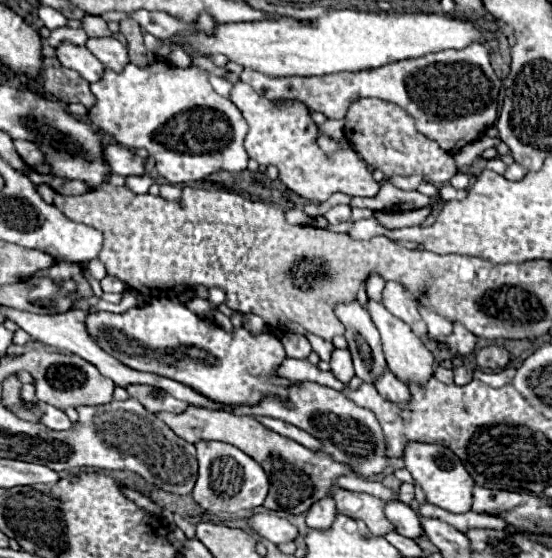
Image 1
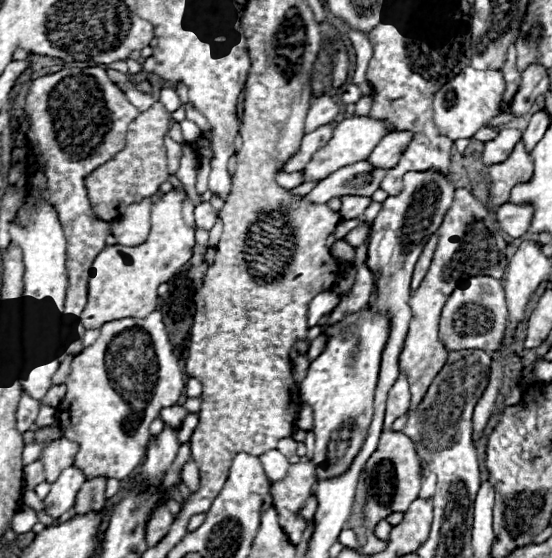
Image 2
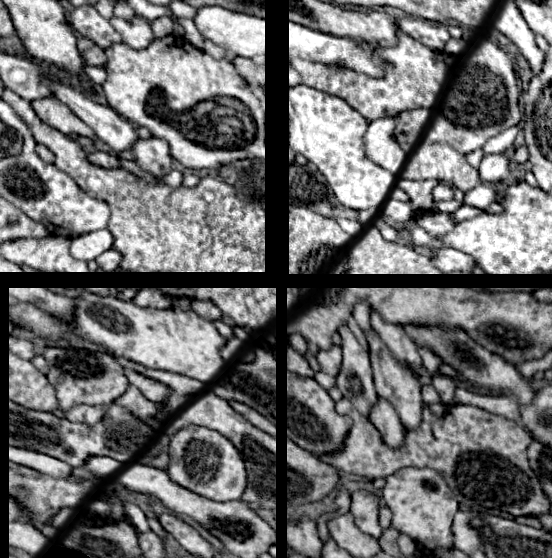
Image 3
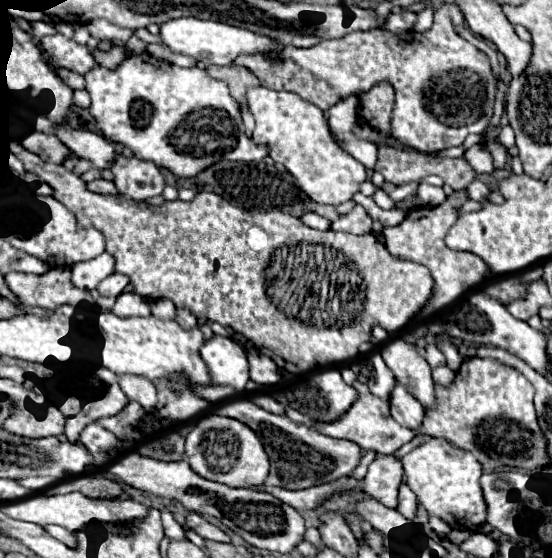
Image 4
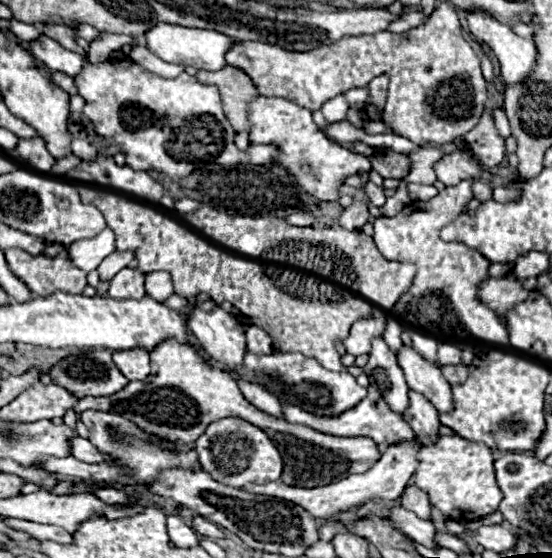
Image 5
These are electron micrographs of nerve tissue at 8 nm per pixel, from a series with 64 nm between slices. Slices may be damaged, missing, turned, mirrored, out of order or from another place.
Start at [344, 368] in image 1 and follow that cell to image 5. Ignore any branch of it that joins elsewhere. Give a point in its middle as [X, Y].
[364, 331]

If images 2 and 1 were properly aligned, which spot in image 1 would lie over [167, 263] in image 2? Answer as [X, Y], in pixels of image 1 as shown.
[298, 171]

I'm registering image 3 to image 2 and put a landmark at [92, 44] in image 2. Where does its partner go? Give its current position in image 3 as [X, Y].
[541, 125]

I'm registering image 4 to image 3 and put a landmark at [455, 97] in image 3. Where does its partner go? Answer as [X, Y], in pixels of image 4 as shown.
[439, 99]

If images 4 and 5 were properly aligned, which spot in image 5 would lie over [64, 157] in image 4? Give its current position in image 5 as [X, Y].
[56, 166]

